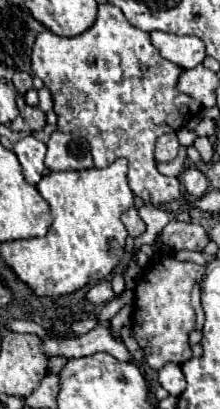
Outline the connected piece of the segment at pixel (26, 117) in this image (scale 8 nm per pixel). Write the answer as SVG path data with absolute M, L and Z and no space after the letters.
M24 104L22 112L20 112L24 124L28 126L26 130L30 132L36 132L36 130L42 130L46 126L46 114L38 108L38 106L30 106L30 104Z

